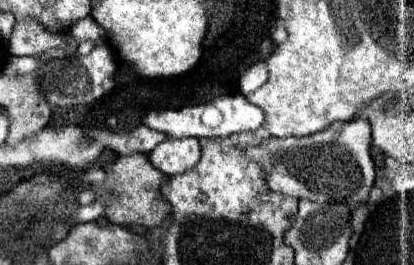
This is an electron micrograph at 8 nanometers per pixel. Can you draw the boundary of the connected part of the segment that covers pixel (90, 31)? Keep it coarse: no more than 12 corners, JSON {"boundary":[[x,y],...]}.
{"boundary":[[92,17],[80,19],[72,25],[76,41],[92,39],[94,43],[106,43],[104,31]]}

